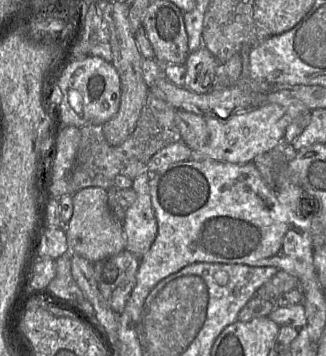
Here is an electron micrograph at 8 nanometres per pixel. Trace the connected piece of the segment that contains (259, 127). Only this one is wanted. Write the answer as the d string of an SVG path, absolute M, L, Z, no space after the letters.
M264 104L246 113L232 115L227 119L204 117L208 130L208 142L198 150L192 150L191 159L212 159L233 164L252 163L253 159L270 152L283 142L288 125L300 114L310 112L303 105Z

